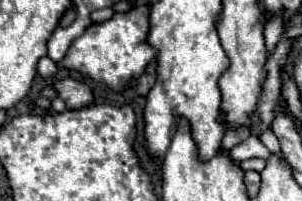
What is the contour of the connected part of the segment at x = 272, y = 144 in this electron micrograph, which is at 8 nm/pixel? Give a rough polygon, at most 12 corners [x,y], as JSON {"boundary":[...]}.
{"boundary":[[270,128],[260,136],[272,156],[280,154],[280,144]]}

